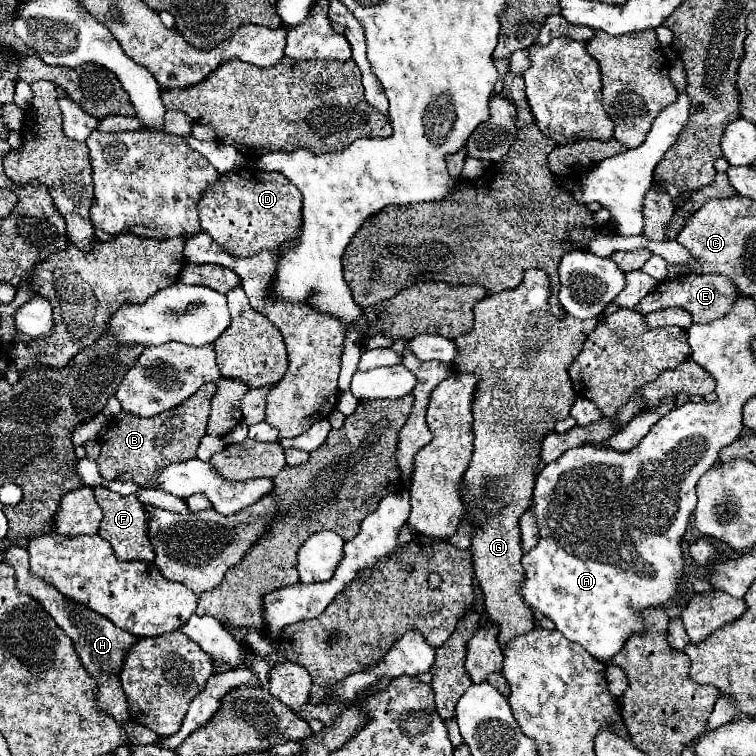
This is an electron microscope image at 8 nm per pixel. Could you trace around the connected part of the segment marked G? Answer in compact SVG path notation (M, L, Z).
M529 269L525 279L517 289L505 289L501 293L493 293L483 297L475 305L475 327L471 333L455 339L459 355L453 363L457 373L477 373L483 383L479 383L473 401L473 433L475 433L475 449L469 469L465 471L465 499L485 501L491 499L503 505L495 513L485 513L485 509L473 515L473 569L475 579L479 581L485 593L485 609L487 619L499 625L499 643L505 647L517 635L525 635L535 629L533 609L525 603L521 595L521 585L525 581L525 571L521 565L523 549L519 543L519 519L531 507L537 469L541 465L541 443L545 435L549 435L559 419L565 419L577 399L567 369L571 361L583 347L583 341L589 331L597 325L597 319L579 321L567 315L565 319L557 319L549 305L549 277L541 269Z

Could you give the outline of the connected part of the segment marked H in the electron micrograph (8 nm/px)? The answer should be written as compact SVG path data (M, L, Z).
M9 545L5 549L1 549L3 553L3 563L8 563L15 569L15 577L17 577L17 589L25 595L31 595L33 599L37 599L43 609L57 621L57 625L65 631L67 637L73 639L73 645L79 653L79 659L83 663L85 669L89 669L89 675L93 675L97 679L97 687L99 687L99 699L97 705L101 711L109 713L115 721L127 721L129 713L127 713L127 701L125 701L125 693L121 689L119 683L119 671L121 671L121 663L123 663L123 655L125 651L137 641L135 635L115 627L109 619L105 619L103 615L97 615L95 611L89 611L85 605L79 603L69 603L53 585L45 583L43 579L37 579L29 573L29 553L23 547L17 545Z

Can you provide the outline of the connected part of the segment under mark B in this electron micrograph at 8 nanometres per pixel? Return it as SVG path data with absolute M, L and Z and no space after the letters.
M207 383L195 395L191 395L187 403L175 407L173 411L165 411L157 417L143 419L125 411L115 415L109 421L105 435L99 439L101 453L97 465L101 469L101 477L107 481L133 481L137 485L141 483L141 487L149 487L149 483L153 483L157 473L165 467L195 459L199 441L207 431L213 395L215 383Z

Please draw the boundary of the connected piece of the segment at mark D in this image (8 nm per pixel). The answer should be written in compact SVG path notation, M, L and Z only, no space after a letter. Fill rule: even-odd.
M259 169L225 173L221 183L209 187L197 203L201 231L209 233L223 251L237 257L249 257L265 249L269 251L297 237L301 223L301 199L301 191L297 191L297 187L281 173Z

